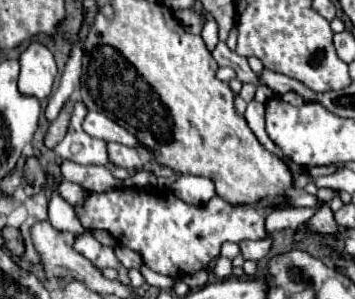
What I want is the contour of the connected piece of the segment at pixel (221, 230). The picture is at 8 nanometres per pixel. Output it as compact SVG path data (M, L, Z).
M115 188L111 192L87 192L81 204L73 206L85 230L107 230L117 244L139 252L145 266L159 274L191 274L209 268L209 262L219 256L223 242L263 240L265 216L243 204L235 206L215 196L209 206L189 206L185 202L167 204L165 194L133 188Z

